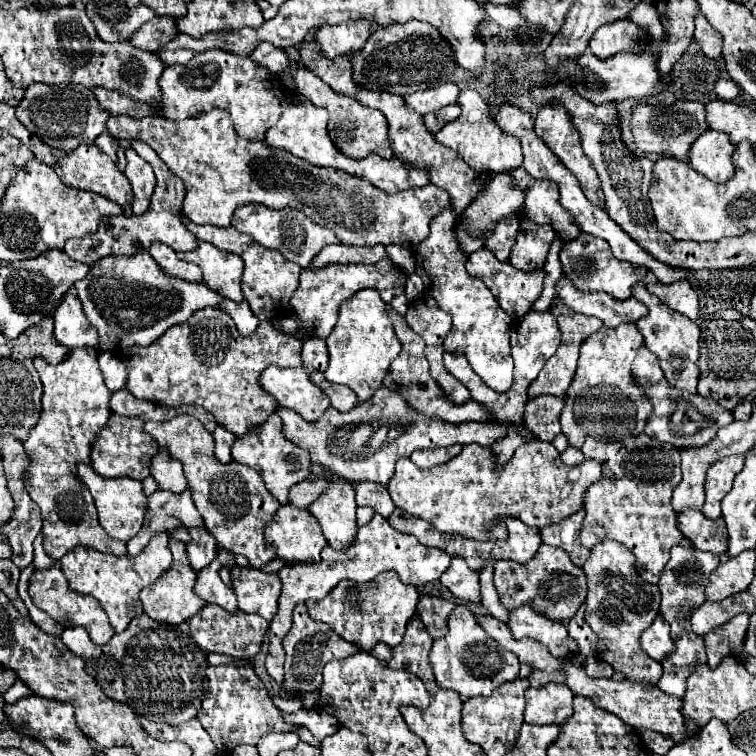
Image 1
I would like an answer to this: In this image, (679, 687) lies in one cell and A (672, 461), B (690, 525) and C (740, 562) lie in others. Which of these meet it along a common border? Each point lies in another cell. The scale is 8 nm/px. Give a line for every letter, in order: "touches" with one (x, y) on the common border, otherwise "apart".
A: touches (668, 560)
B: touches (702, 550)
C: touches (708, 578)

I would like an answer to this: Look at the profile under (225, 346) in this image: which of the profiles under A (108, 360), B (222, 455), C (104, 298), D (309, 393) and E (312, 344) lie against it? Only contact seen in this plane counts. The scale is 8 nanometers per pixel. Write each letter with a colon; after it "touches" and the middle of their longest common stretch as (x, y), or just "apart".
A: touches (124, 367)
B: touches (227, 429)
C: touches (168, 328)
D: touches (278, 367)
E: touches (301, 354)

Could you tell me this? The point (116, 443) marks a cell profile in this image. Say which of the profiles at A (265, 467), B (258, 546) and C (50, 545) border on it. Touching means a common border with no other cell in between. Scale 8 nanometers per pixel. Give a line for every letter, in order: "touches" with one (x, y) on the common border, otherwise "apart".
A: apart
B: touches (150, 436)
C: touches (96, 438)

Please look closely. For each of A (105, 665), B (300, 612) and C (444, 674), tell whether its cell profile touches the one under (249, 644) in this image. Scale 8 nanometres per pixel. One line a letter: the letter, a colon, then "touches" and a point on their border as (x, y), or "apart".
A: touches (193, 639)
B: apart
C: apart

